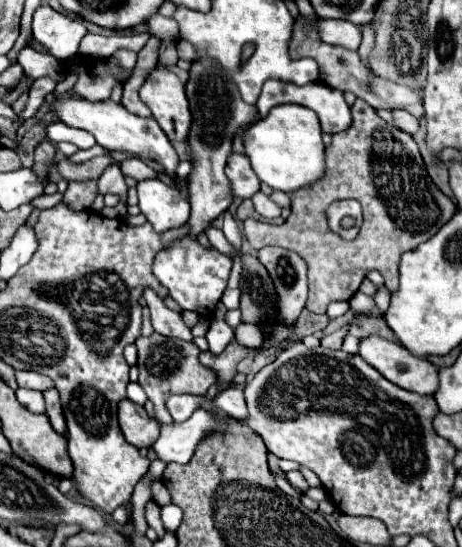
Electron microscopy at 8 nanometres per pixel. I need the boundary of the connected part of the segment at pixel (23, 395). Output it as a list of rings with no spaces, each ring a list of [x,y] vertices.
[[[17,389],[17,401],[27,407],[29,411],[33,413],[45,413],[45,401],[43,401],[43,395],[41,391],[33,391],[33,389]]]

